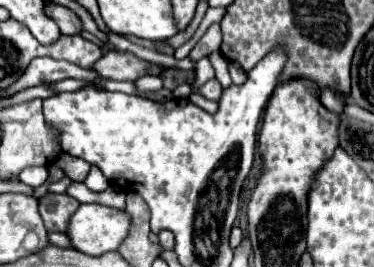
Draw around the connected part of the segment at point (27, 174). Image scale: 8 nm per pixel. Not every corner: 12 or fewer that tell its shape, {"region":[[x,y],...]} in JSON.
{"region":[[26,168],[18,180],[38,188],[48,180],[48,168]]}

